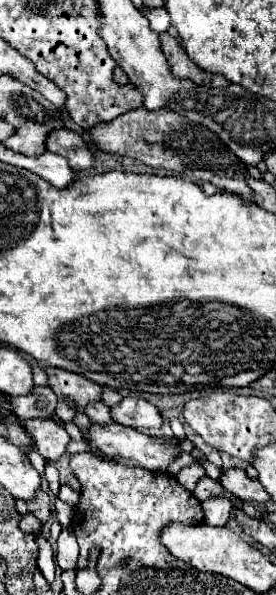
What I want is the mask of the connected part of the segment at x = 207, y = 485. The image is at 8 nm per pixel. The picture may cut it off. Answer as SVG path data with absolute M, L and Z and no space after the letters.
M205 476L205 478L201 478L199 482L197 482L197 488L193 490L193 494L197 496L197 500L207 500L209 496L227 496L227 498L231 498L229 496L229 492L225 492L225 488L221 488L221 484L217 482L217 480L213 480L213 478L209 478L209 476Z

